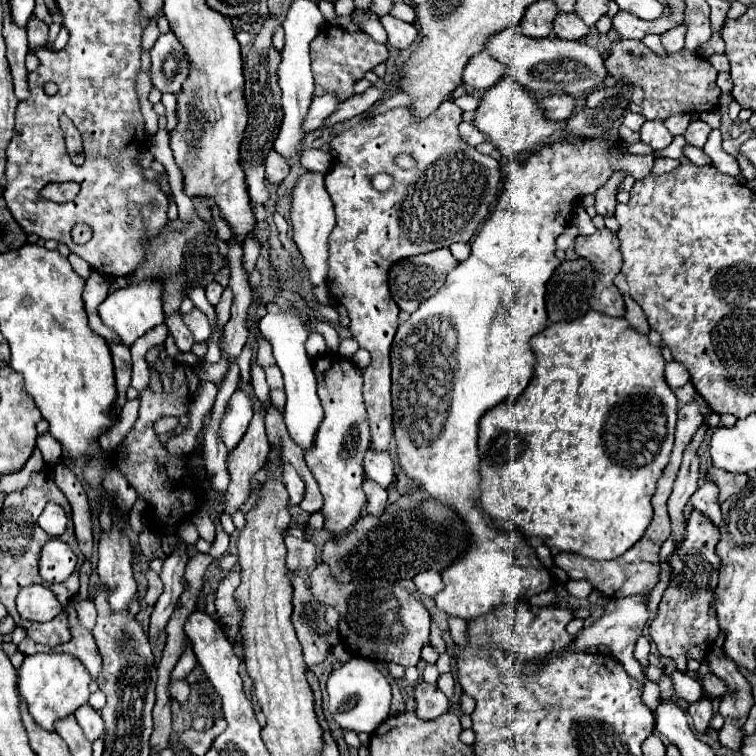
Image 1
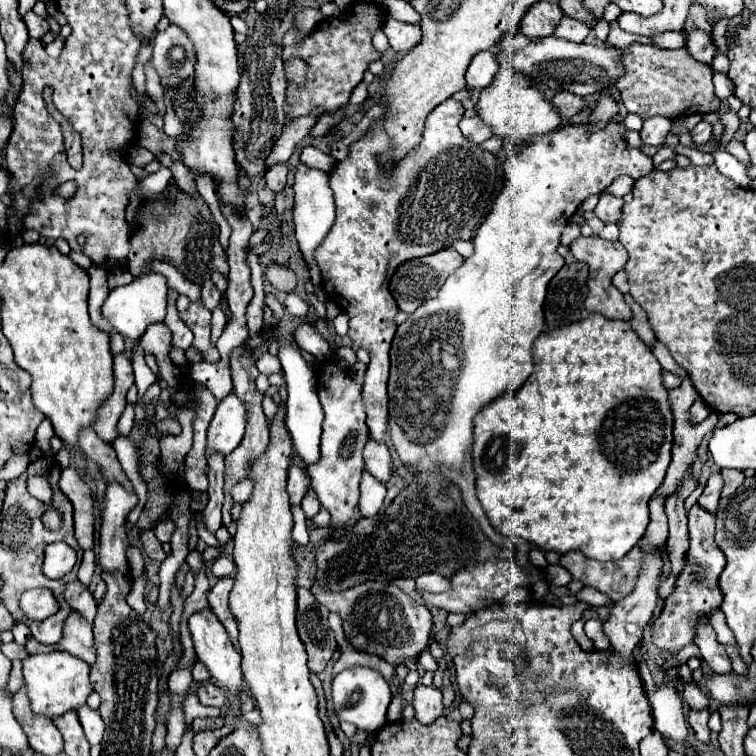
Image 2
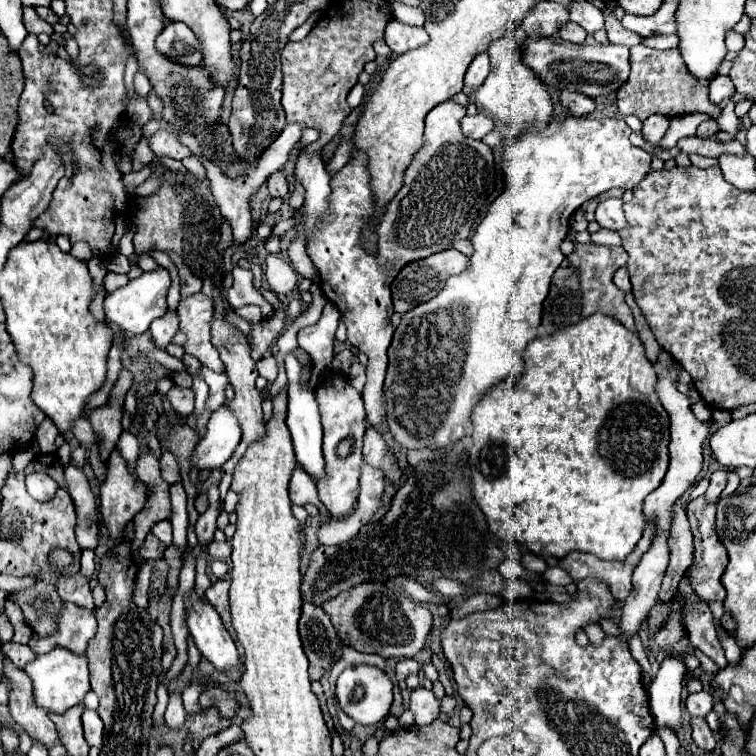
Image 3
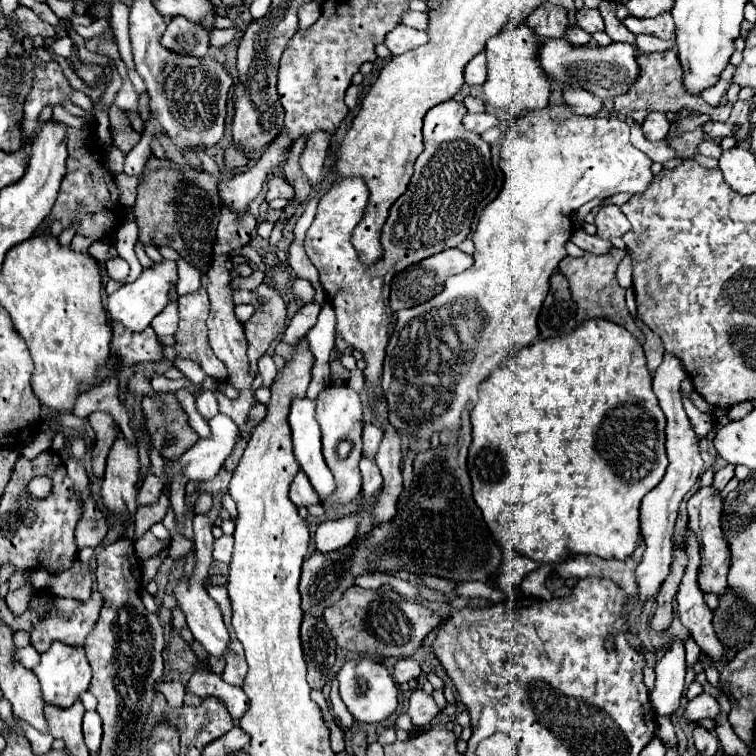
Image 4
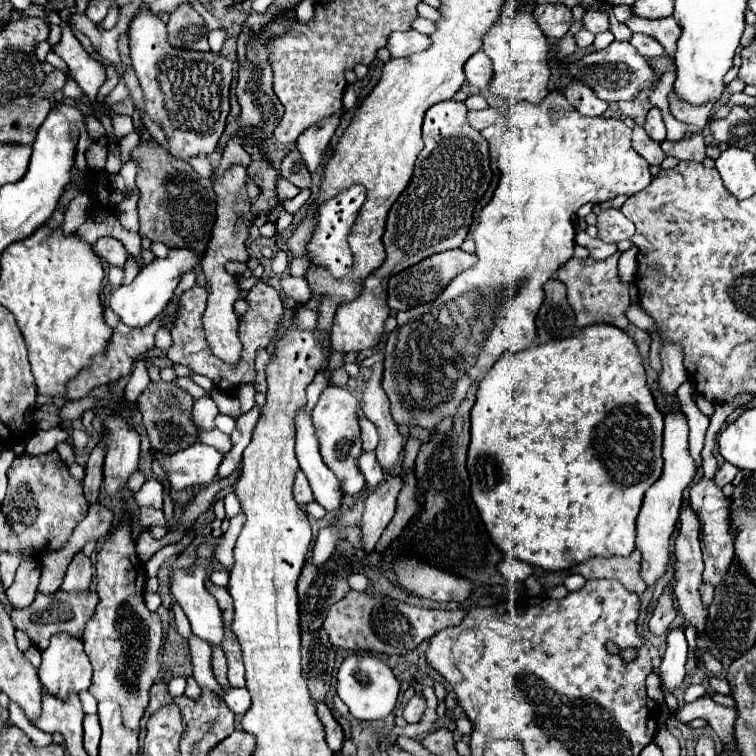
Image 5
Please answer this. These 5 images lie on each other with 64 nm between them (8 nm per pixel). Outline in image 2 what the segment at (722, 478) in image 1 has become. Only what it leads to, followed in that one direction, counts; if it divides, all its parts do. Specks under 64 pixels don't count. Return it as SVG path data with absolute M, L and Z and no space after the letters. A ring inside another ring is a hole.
M722 470L722 476L724 476L722 496L730 496L744 482L744 474L742 472L736 472L736 470Z

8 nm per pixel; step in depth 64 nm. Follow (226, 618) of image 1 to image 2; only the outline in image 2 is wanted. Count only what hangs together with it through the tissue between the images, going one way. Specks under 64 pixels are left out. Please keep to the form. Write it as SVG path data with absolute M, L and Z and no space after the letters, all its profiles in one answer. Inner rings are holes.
M220 578L218 584L208 592L208 602L210 608L214 610L214 614L218 616L218 620L224 624L230 640L238 646L238 628L236 628L236 620L228 608L228 592L232 590L234 580L232 578Z

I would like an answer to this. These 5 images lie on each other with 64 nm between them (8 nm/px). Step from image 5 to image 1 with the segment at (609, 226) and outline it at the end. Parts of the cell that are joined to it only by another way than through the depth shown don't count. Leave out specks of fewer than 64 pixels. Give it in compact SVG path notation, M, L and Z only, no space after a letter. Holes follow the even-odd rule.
M616 172L608 180L608 184L594 194L596 196L596 206L594 208L596 208L596 212L600 216L614 216L614 210L616 210L616 204L618 204L618 200L616 200L616 186L620 184L622 178L624 178L624 174Z

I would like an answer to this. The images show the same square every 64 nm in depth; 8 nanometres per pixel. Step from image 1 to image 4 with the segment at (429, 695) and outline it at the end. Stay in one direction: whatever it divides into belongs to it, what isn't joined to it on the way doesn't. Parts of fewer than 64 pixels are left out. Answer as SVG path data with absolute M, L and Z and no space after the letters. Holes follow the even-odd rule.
M416 688L410 696L410 706L408 706L408 716L412 720L414 726L428 726L436 714L438 714L438 706L432 700L432 696L428 696L426 692L422 692L420 688Z

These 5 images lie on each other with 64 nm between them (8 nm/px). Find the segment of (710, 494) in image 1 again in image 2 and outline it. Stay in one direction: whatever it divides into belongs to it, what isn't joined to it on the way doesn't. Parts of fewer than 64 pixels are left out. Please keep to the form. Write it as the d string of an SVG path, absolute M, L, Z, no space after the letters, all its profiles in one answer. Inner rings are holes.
M720 472L712 474L712 476L708 478L708 484L706 484L706 488L704 488L704 492L702 492L702 496L700 496L698 504L700 504L702 508L712 510L712 514L716 514L716 508L718 508L718 500L720 500L722 486L724 486L724 482L722 482Z

